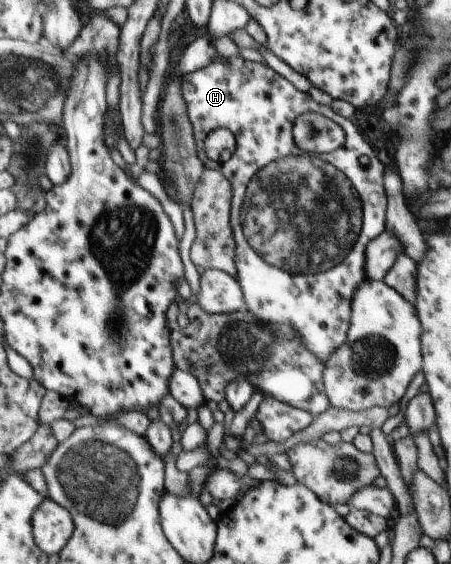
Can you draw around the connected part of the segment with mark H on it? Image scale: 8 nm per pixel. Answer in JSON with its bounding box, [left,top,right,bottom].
[183,56,388,362]

